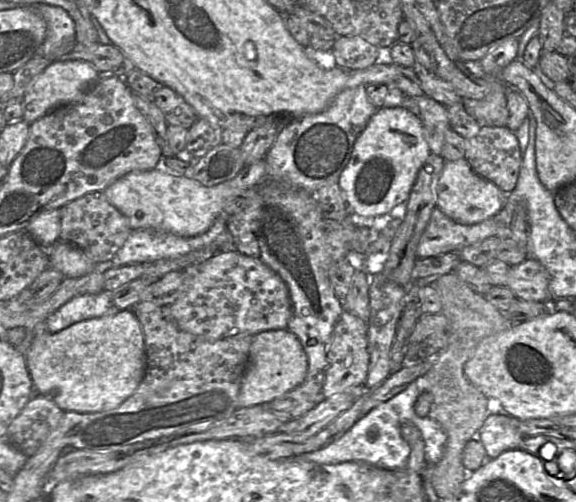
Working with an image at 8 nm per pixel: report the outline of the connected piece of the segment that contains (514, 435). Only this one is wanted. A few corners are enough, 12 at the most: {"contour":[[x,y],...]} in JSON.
{"contour":[[490,413],[478,431],[488,459],[520,449],[518,420]]}

